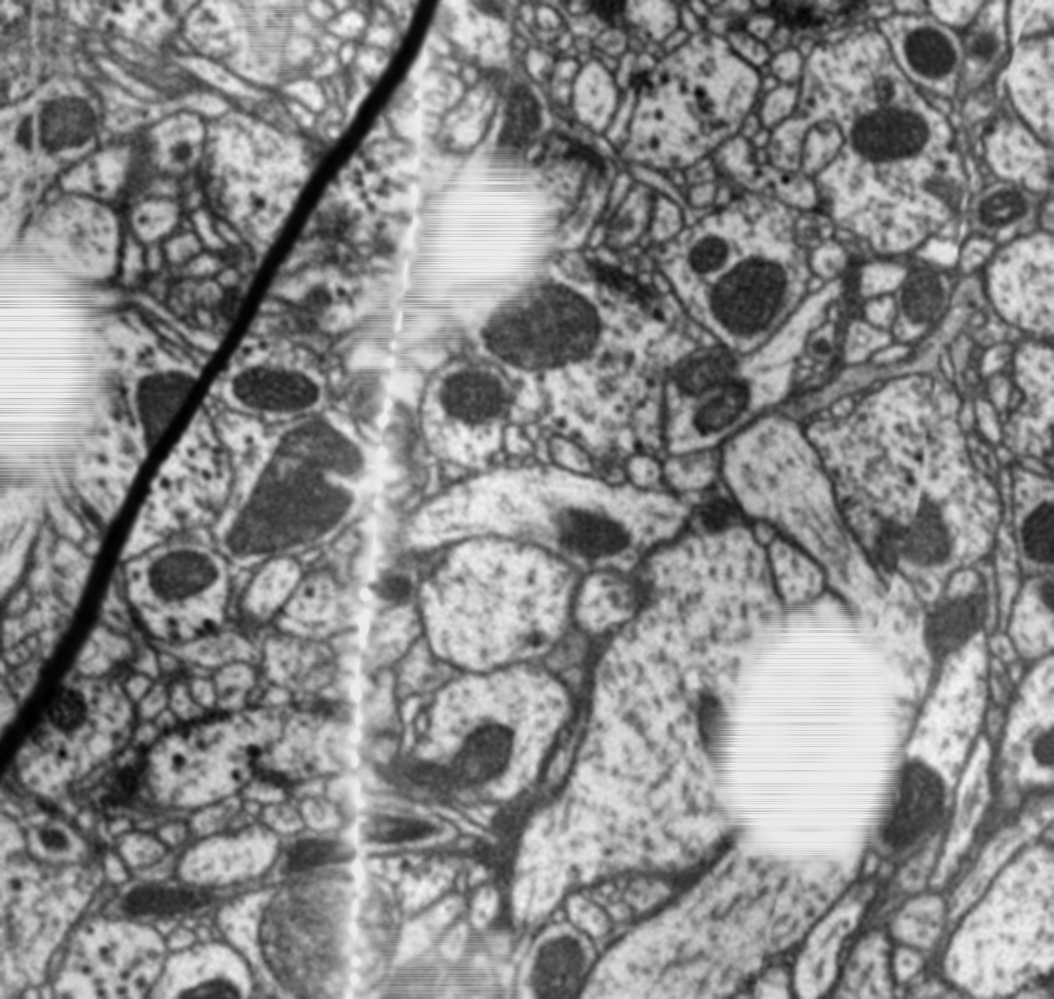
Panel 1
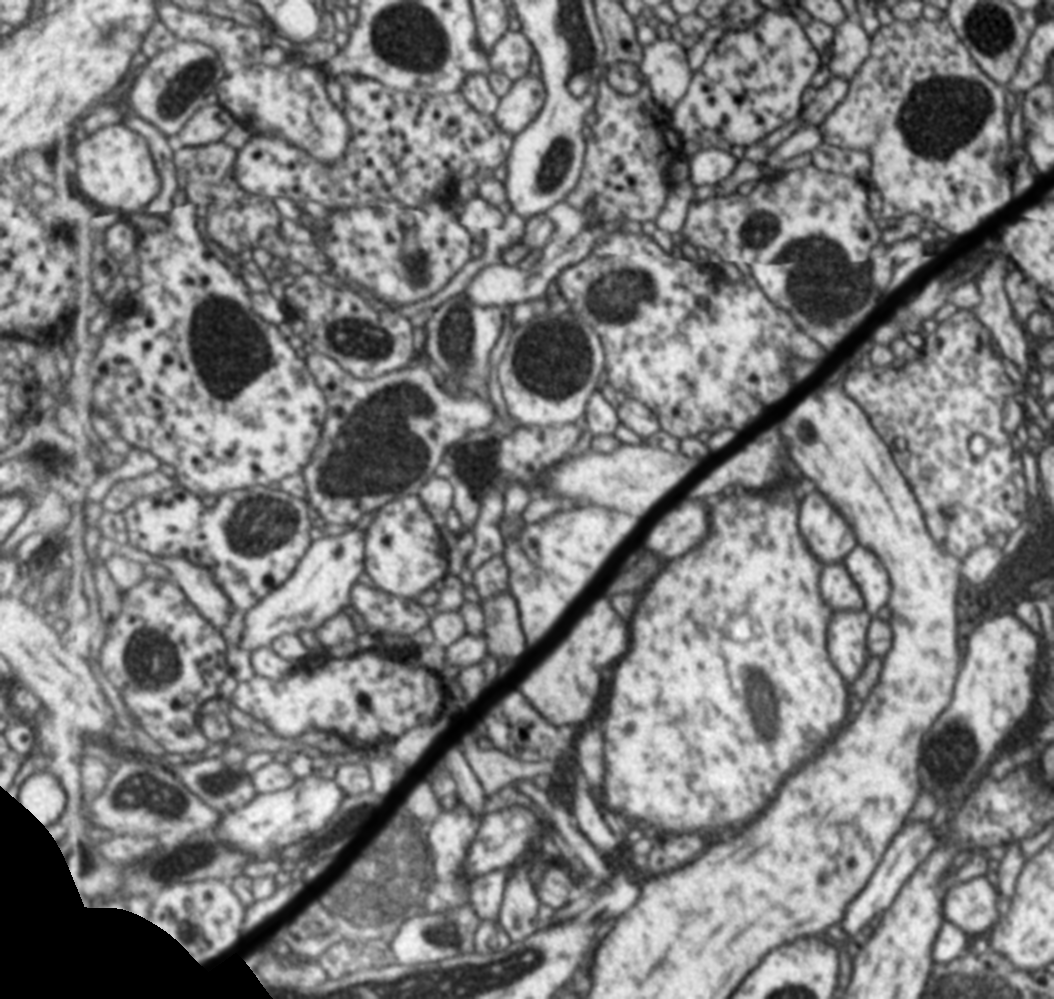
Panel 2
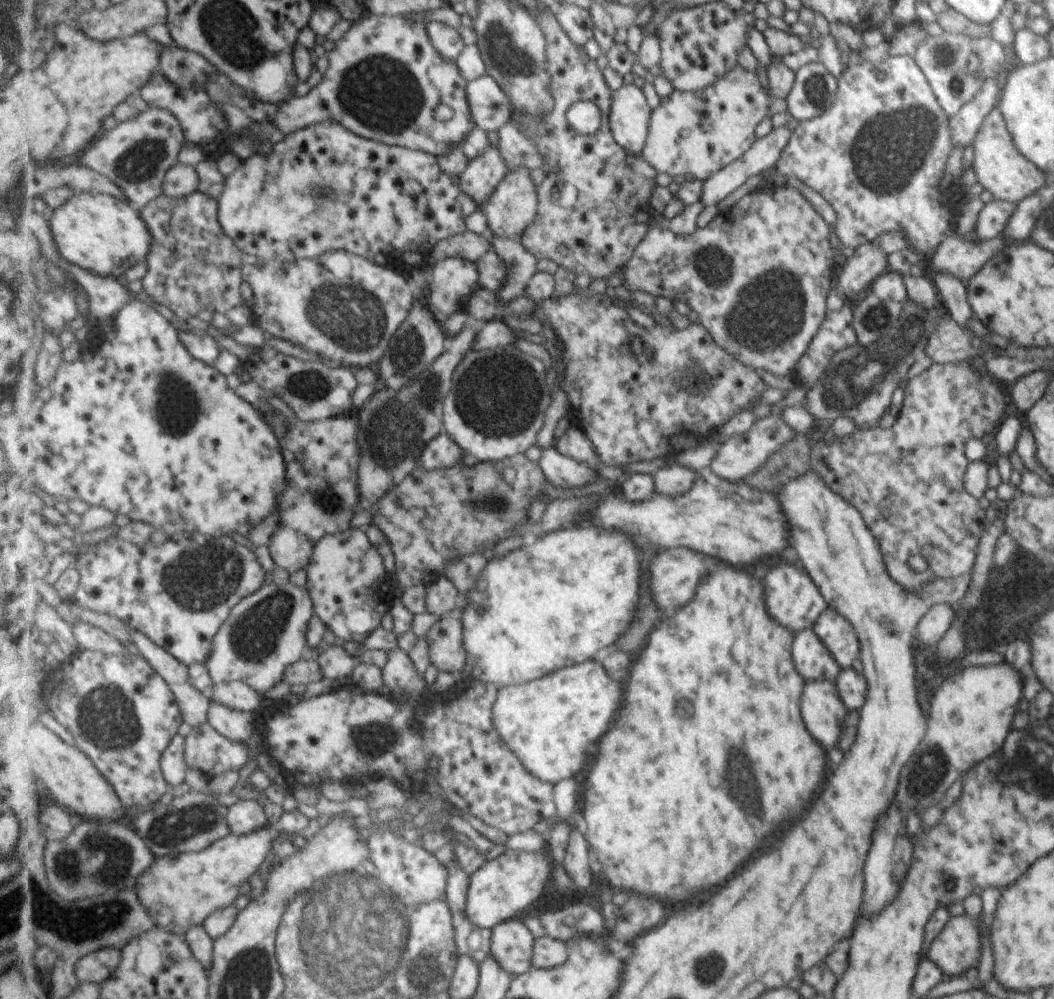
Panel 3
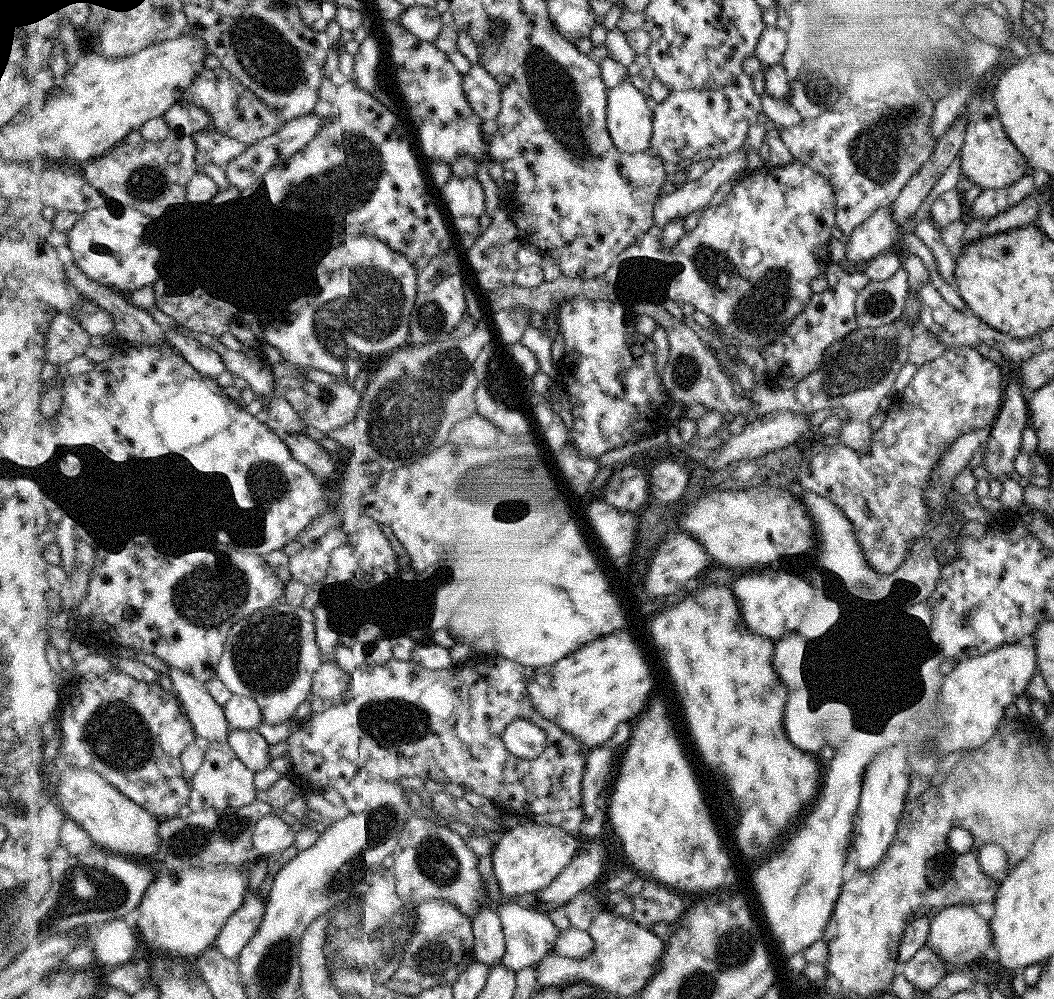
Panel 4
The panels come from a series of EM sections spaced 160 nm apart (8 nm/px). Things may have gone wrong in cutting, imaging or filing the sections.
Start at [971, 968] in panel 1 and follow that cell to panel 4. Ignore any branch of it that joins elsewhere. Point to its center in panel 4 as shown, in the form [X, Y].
[1041, 901]

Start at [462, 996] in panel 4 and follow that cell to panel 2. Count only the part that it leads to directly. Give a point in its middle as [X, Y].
[488, 892]

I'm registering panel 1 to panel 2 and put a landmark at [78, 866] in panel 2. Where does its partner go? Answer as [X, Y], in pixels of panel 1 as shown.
[4, 920]

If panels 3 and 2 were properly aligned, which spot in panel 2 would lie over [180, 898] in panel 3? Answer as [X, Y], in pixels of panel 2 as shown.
[233, 858]

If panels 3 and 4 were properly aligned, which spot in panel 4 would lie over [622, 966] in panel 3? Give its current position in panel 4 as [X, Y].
[637, 945]

